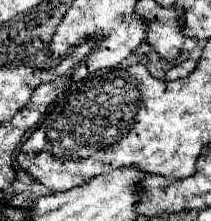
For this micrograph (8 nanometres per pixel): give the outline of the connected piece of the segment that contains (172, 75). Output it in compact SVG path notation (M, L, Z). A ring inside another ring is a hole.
M185 60L185 62L177 64L177 66L173 66L171 70L167 70L165 80L179 80L179 78L187 78L187 76L193 72L193 68L195 68L195 62L193 62L193 60Z

